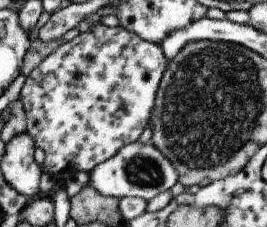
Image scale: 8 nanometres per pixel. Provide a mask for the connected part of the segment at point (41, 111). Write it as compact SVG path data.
M101 22L81 30L73 40L63 42L45 57L29 73L21 91L26 132L34 139L36 147L46 153L41 166L44 173L68 181L78 171L90 173L124 145L137 141L152 121L156 93L168 62L159 44L141 39L120 25L109 27Z

